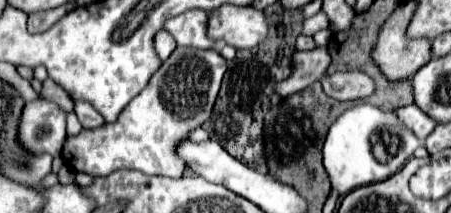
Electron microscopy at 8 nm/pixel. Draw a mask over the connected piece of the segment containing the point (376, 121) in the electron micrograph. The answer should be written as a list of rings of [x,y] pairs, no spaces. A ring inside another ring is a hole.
[[[359,103],[351,109],[347,109],[329,129],[325,145],[323,145],[323,165],[325,171],[331,179],[331,187],[335,191],[339,191],[339,195],[347,195],[357,187],[369,185],[369,183],[377,183],[383,181],[391,175],[395,175],[405,161],[413,155],[413,151],[419,147],[419,139],[413,133],[407,133],[407,129],[403,129],[403,125],[399,125],[399,119],[395,117],[395,113],[383,113],[381,109],[377,109],[375,105],[369,103]],[[373,133],[397,133],[399,137],[399,151],[395,157],[391,157],[387,163],[379,163],[373,155],[373,145],[371,145],[371,135]],[[401,151],[405,155],[401,155]]]

